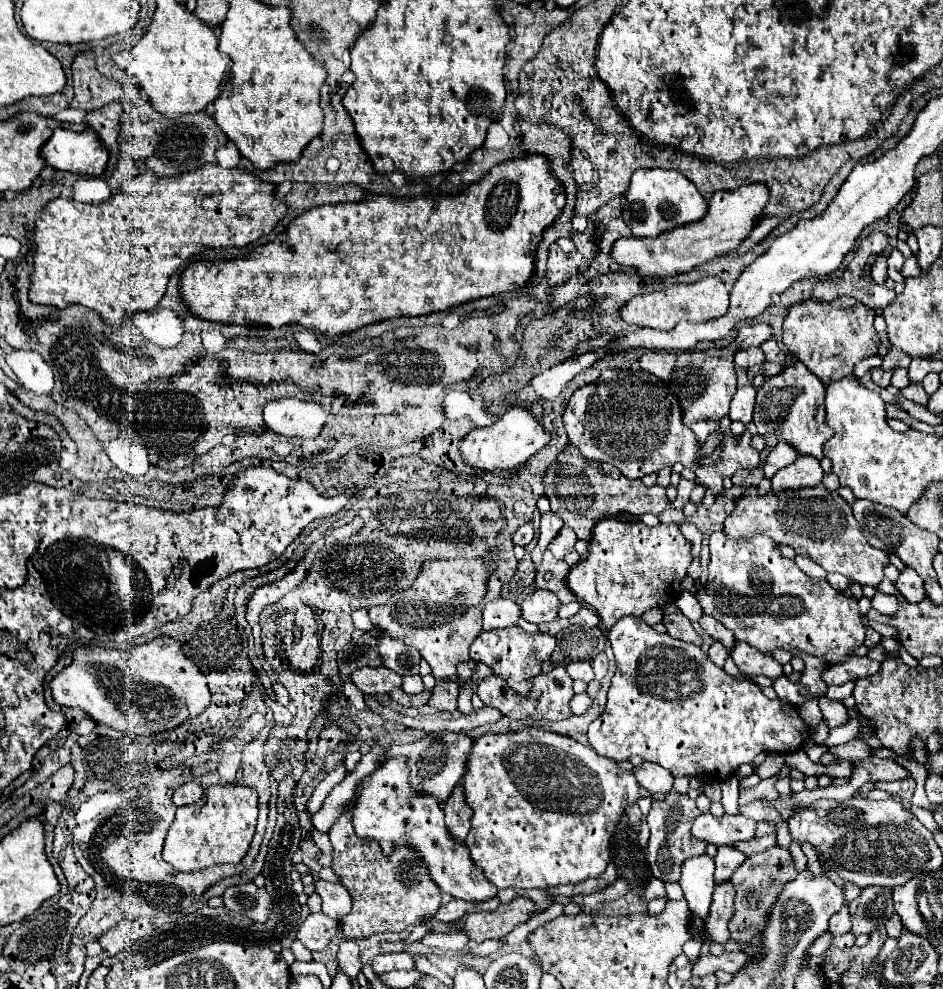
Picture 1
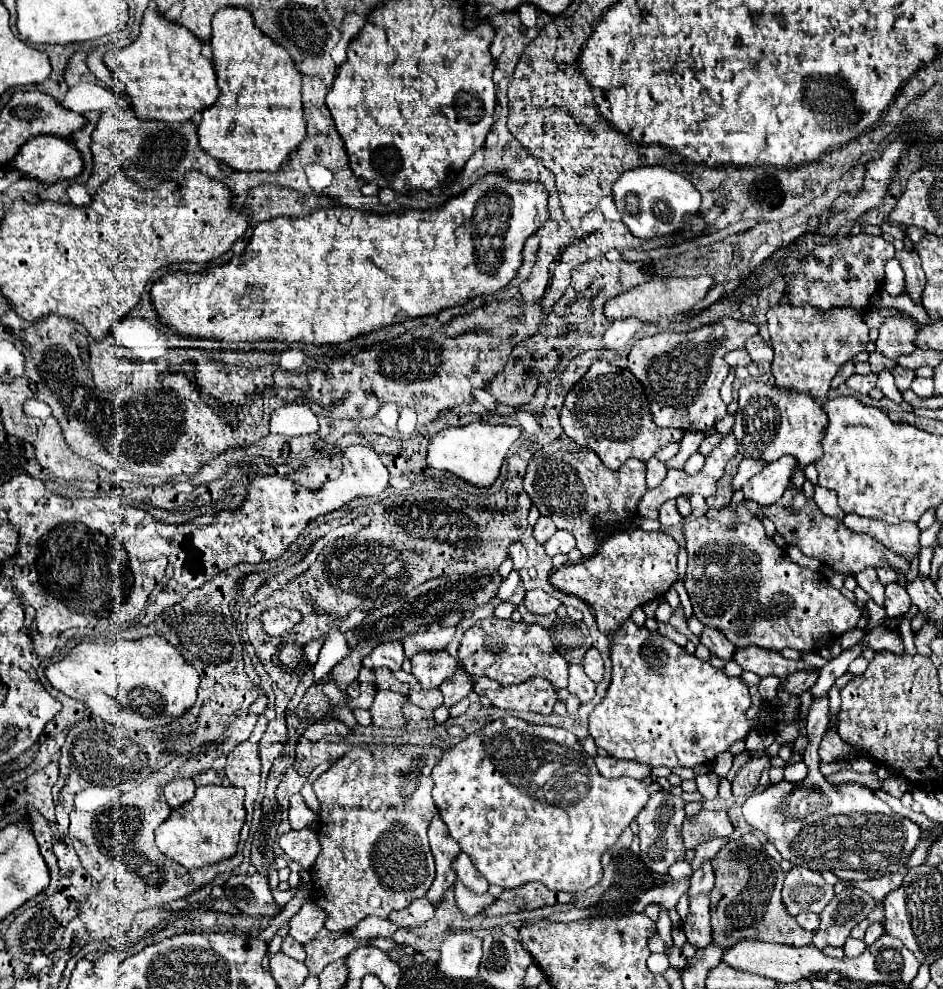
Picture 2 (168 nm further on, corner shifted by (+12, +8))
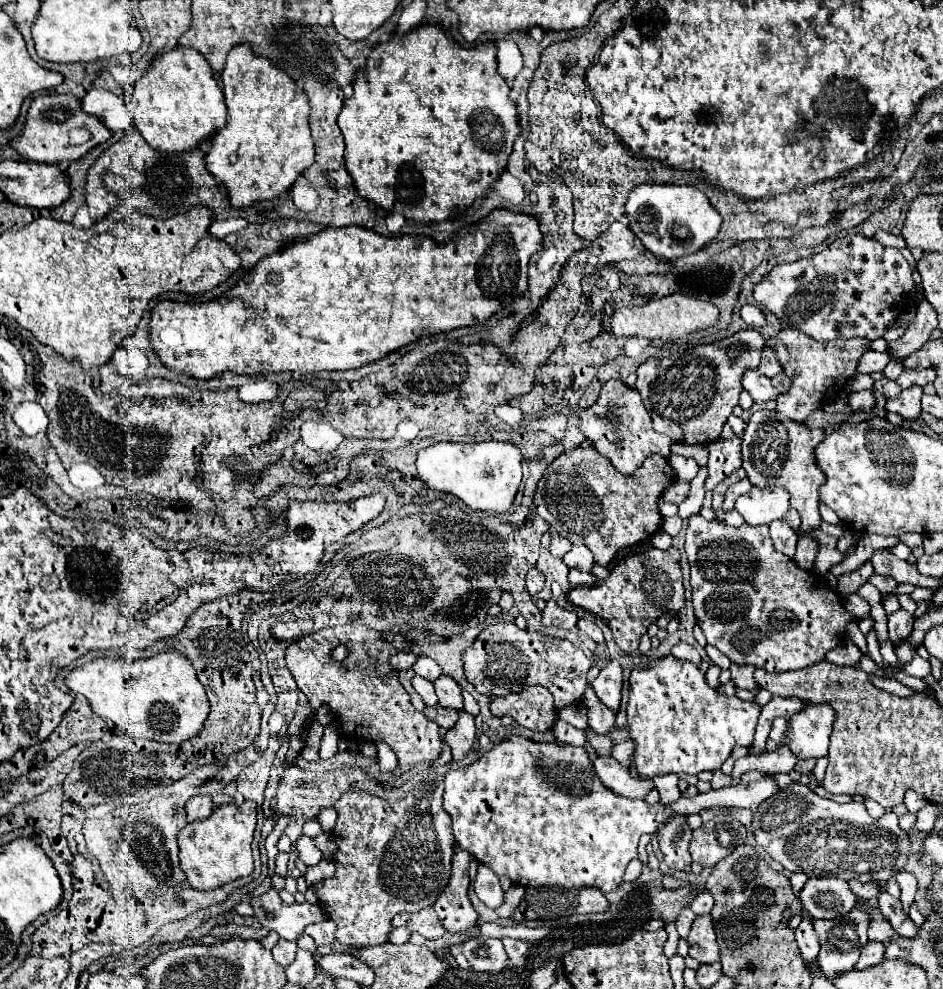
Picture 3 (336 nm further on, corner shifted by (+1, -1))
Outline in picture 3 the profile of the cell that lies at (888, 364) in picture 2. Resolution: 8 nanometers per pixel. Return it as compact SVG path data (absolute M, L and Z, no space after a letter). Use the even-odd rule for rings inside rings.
M884 377L884 379L876 381L876 383L874 383L874 389L876 389L876 391L880 391L880 393L884 393L888 399L896 397L896 395L902 391L902 389L900 389L900 385L898 385L894 379L888 379L888 377Z

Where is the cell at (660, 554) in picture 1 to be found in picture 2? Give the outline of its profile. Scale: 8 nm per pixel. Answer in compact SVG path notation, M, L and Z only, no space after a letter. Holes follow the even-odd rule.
M641 528L621 530L603 536L597 552L579 564L565 564L551 574L551 584L587 602L603 634L619 630L631 612L647 602L661 598L677 582L679 544L665 532L645 532Z

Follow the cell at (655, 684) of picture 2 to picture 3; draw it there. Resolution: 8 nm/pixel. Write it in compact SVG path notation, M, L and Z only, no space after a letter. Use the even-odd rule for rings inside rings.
M674 655L660 657L658 661L648 659L648 665L634 667L630 673L630 701L626 707L628 733L634 741L634 753L630 761L642 777L656 777L666 773L698 775L700 771L716 771L732 755L734 747L752 745L752 733L756 731L758 715L758 703L742 701L736 695L720 693L718 687L710 687L698 665L676 659Z

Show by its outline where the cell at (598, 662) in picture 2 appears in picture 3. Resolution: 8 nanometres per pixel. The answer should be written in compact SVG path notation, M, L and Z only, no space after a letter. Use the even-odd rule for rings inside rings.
M610 661L604 669L600 669L598 677L590 683L598 695L598 699L608 705L614 713L620 705L620 691L622 691L622 667L618 661Z

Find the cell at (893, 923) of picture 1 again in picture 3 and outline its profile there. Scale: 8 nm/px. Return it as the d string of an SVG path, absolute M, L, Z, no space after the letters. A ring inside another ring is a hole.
M870 941L864 949L862 949L862 953L860 953L860 959L858 959L858 963L856 963L856 969L868 969L870 965L876 965L878 961L882 961L884 959L884 945L882 943L874 943L874 941Z

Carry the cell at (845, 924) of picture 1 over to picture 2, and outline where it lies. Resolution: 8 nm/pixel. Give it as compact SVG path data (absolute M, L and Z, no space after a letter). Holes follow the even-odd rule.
M801 912L801 914L797 916L797 922L799 922L799 926L801 926L803 930L813 932L813 930L819 926L819 916L817 916L817 914L807 914L807 912Z

